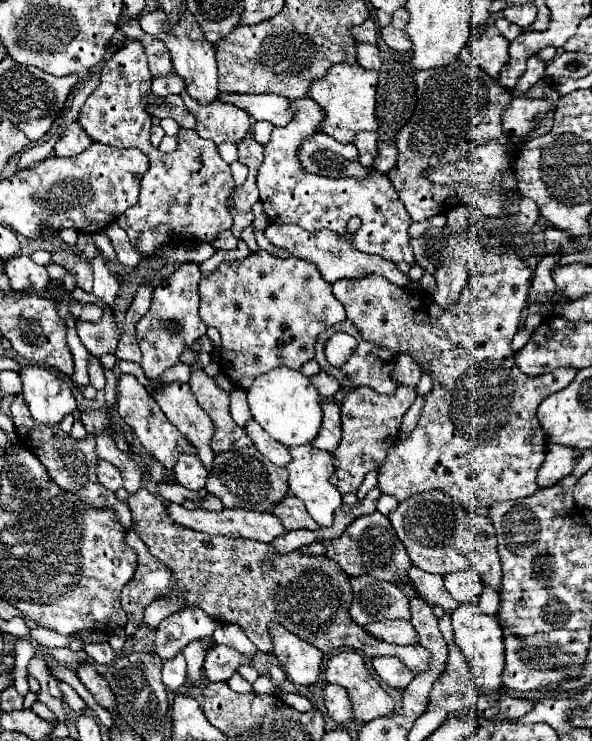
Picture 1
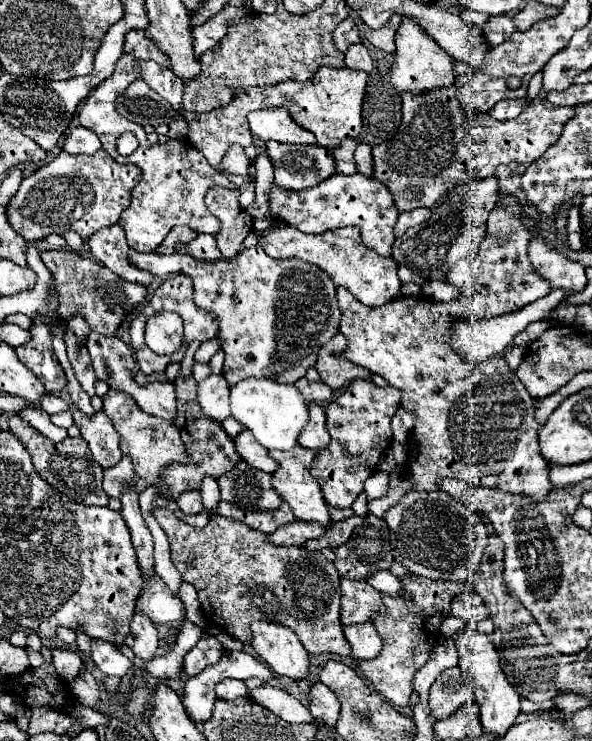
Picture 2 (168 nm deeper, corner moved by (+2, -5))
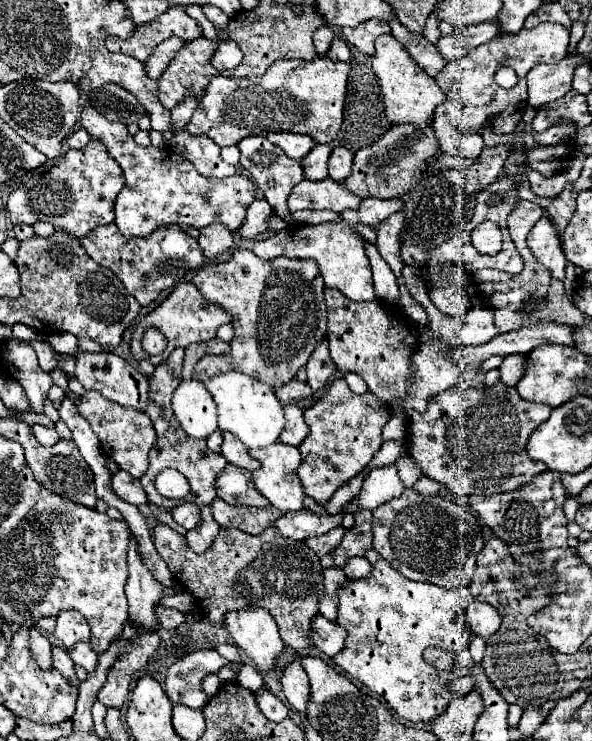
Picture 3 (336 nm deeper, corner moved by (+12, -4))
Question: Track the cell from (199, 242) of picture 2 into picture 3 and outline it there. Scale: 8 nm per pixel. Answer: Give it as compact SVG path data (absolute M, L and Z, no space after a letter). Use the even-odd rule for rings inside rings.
M114 222L94 228L88 236L80 238L80 244L86 248L88 256L112 270L126 286L126 290L138 300L140 306L148 306L150 302L154 302L164 290L174 288L188 272L200 268L206 258L198 246L198 240L188 236L180 226L176 224L168 224L168 226L160 226L156 228L156 232L152 232L152 236L144 236L144 238L134 238L128 240Z

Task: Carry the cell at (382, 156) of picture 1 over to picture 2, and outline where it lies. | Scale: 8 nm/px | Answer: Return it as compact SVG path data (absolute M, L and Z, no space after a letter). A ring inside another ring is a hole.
M360 143L356 147L356 153L354 153L354 159L356 159L356 167L358 167L358 173L370 177L374 173L374 157L372 157L372 147L366 145L366 143Z

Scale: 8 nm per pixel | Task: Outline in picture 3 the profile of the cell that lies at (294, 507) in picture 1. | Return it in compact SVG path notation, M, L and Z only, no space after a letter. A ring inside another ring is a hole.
M216 498L212 502L212 512L218 524L226 524L228 528L232 526L248 534L262 534L268 526L272 526L272 508L230 506L224 500Z

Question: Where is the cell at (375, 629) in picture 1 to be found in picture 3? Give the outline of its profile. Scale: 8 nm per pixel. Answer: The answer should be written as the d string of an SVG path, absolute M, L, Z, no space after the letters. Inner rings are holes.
M320 614L312 618L310 640L326 656L330 656L330 658L336 656L344 648L344 638L346 638L346 630L342 626L338 626L336 622L330 622Z

